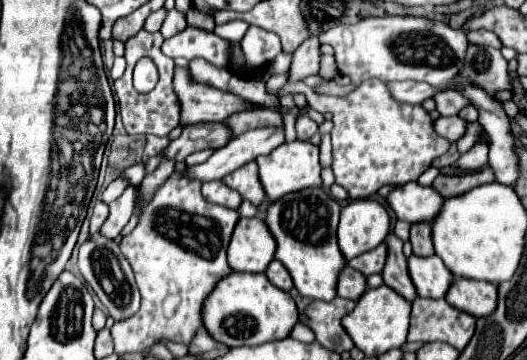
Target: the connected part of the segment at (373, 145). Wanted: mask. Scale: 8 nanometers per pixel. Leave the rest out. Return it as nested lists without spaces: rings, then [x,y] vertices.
[[[367,79],[363,81],[353,93],[347,97],[331,97],[331,95],[319,95],[303,81],[297,83],[286,83],[278,92],[280,98],[286,95],[302,93],[309,99],[311,107],[317,111],[331,111],[333,113],[333,173],[335,181],[347,189],[349,199],[365,199],[377,193],[383,185],[403,185],[409,181],[417,181],[417,177],[431,165],[431,161],[439,155],[443,155],[449,149],[449,141],[439,137],[431,127],[431,117],[421,105],[407,105],[397,103],[383,81],[379,79]]]

